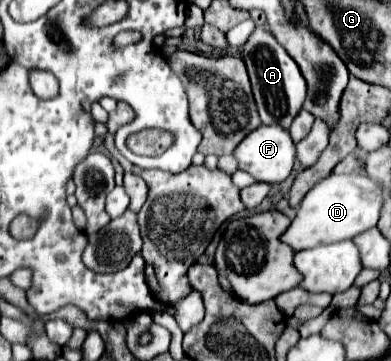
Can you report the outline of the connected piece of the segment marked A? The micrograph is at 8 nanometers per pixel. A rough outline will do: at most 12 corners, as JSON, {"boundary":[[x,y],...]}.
{"boundary":[[265,26],[241,48],[263,124],[289,128],[307,90]]}

